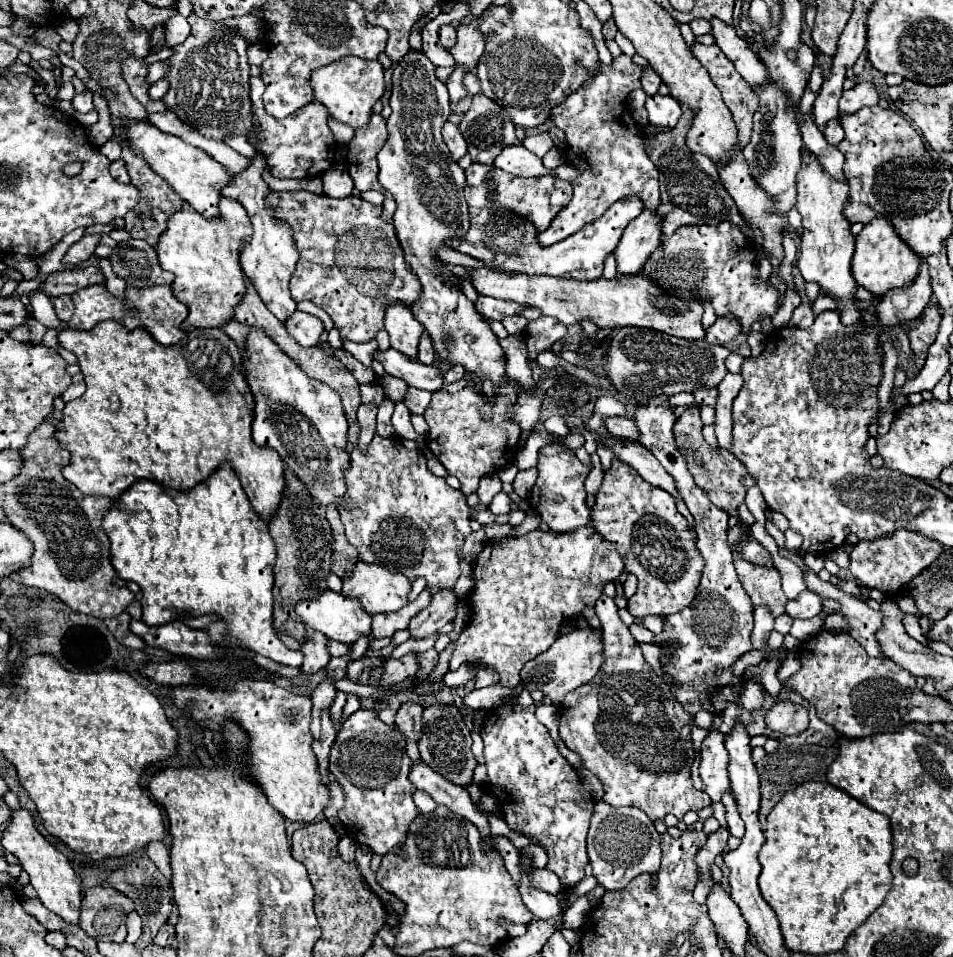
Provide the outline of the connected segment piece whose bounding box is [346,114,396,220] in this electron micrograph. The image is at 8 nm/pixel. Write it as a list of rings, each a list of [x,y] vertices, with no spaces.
[[[372,114],[370,122],[366,128],[358,128],[354,138],[348,142],[348,154],[346,154],[346,168],[354,180],[354,186],[360,192],[366,190],[378,190],[384,194],[384,204],[382,204],[382,218],[392,220],[392,214],[396,210],[394,196],[382,188],[376,180],[378,174],[378,164],[376,164],[376,154],[384,146],[388,138],[386,132],[386,120],[380,114]]]

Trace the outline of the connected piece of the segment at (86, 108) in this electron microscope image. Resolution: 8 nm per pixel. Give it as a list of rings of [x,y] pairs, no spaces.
[[[84,90],[84,92],[80,92],[80,94],[76,94],[76,96],[72,98],[72,106],[74,106],[78,112],[86,114],[86,112],[90,112],[90,110],[94,108],[92,96],[94,96],[94,94],[92,94],[90,90]]]

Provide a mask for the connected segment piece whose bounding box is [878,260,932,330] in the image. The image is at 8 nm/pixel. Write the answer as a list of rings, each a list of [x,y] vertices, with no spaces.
[[[926,260],[920,262],[920,270],[910,286],[904,288],[892,288],[882,296],[882,302],[878,306],[878,322],[884,330],[890,328],[890,324],[914,320],[922,314],[928,300],[932,296],[930,276]]]

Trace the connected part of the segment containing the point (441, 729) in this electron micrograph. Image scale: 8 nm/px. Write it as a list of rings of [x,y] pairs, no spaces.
[[[434,702],[428,708],[424,708],[422,716],[422,738],[418,740],[420,756],[426,764],[430,764],[436,772],[440,772],[444,778],[452,780],[454,784],[468,786],[472,772],[476,768],[476,758],[470,752],[472,738],[470,730],[464,722],[464,714],[454,706],[454,704],[444,704],[444,702]]]

